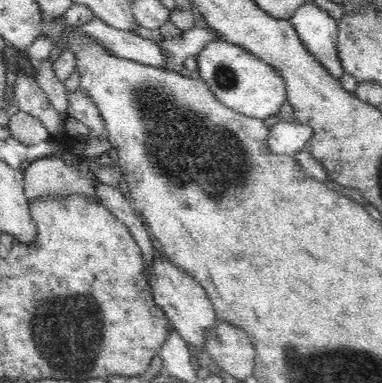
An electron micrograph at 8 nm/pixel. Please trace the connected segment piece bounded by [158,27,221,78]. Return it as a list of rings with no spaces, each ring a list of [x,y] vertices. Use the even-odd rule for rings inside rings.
[[[194,27],[192,30],[186,30],[180,36],[174,38],[165,38],[158,43],[164,49],[166,55],[166,68],[180,73],[180,75],[199,78],[197,71],[190,71],[184,66],[186,58],[196,56],[202,52],[202,48],[210,42],[221,40],[216,30],[206,27]]]

